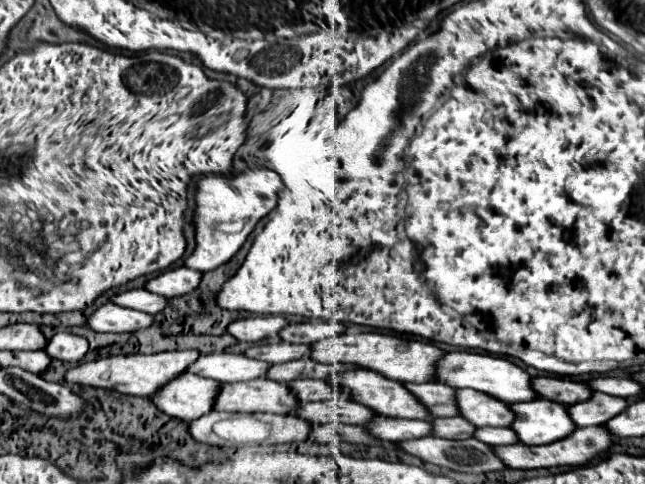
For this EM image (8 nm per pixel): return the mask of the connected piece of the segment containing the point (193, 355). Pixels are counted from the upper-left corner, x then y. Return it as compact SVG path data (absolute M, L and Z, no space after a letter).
M183 350L183 352L157 352L157 354L131 354L131 356L109 356L97 362L81 364L65 374L69 382L83 384L83 386L97 386L97 388L113 388L121 394L133 394L133 396L153 396L157 390L161 390L169 380L175 380L175 376L187 372L189 364L201 356L199 350Z

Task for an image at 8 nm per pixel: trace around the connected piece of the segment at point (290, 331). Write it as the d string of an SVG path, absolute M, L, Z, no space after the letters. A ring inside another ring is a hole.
M301 322L289 324L279 332L279 338L293 344L315 344L317 340L343 334L345 326L339 322Z

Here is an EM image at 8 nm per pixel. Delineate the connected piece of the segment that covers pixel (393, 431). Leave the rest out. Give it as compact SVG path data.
M377 416L367 430L381 438L381 440L389 440L389 442L405 442L405 440L413 440L413 438L423 438L423 436L431 436L433 432L433 424L427 420L403 420L403 418L385 418L385 416Z

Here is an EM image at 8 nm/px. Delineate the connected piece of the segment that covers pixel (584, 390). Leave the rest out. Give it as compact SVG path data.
M557 376L533 378L533 388L541 398L547 398L565 406L577 404L581 400L589 400L589 396L593 394L587 382L575 382L575 380L557 378Z

